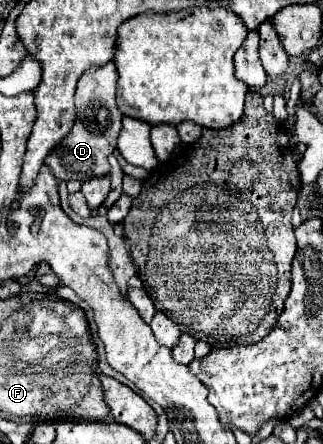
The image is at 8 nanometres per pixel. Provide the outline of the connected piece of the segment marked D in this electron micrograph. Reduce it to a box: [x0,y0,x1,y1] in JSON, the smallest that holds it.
[45,61,123,183]

